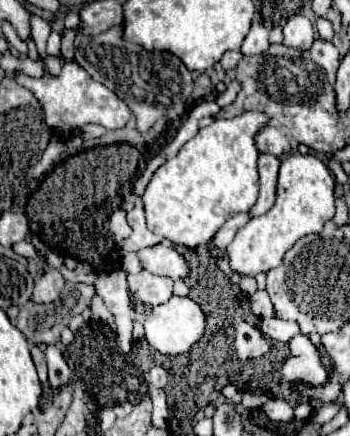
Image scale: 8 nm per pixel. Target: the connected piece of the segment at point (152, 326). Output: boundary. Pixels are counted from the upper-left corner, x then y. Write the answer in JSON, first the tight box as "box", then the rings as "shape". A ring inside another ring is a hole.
{"box":[143,295,205,355],"shape":[[[173,295],[167,303],[151,307],[145,315],[143,325],[145,325],[145,339],[155,351],[163,355],[181,355],[181,353],[187,353],[203,335],[205,315],[193,299]]]}

